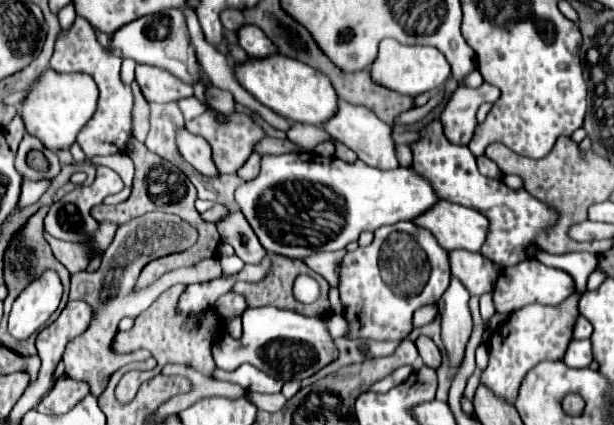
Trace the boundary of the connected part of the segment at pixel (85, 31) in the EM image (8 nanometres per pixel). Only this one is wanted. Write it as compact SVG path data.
M77 16L75 24L69 32L61 32L55 44L55 52L51 56L51 68L55 72L83 72L89 74L99 88L99 106L95 116L85 124L85 128L77 136L77 144L83 148L87 158L93 156L111 156L127 152L129 142L133 138L133 92L131 86L121 80L121 58L109 54L97 40L93 26Z

